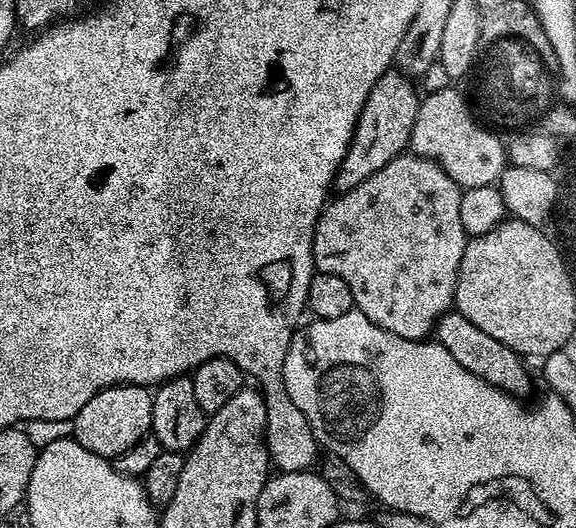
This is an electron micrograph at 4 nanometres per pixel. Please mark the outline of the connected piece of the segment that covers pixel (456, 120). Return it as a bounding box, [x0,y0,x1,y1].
[409,87,507,190]

